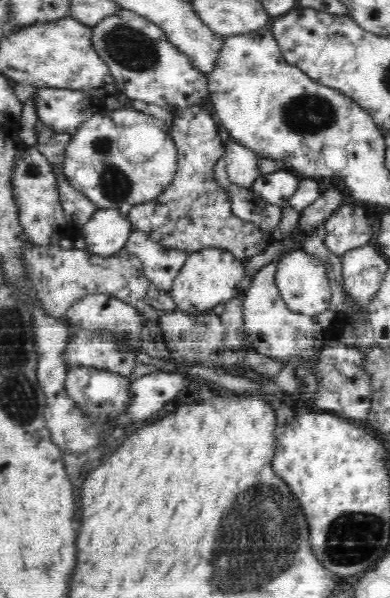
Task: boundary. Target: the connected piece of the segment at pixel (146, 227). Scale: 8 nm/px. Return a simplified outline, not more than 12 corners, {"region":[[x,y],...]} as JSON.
{"region":[[174,114],[177,174],[132,206],[133,231],[188,255],[220,248],[247,261],[276,244],[236,217],[212,168],[218,121]]}

